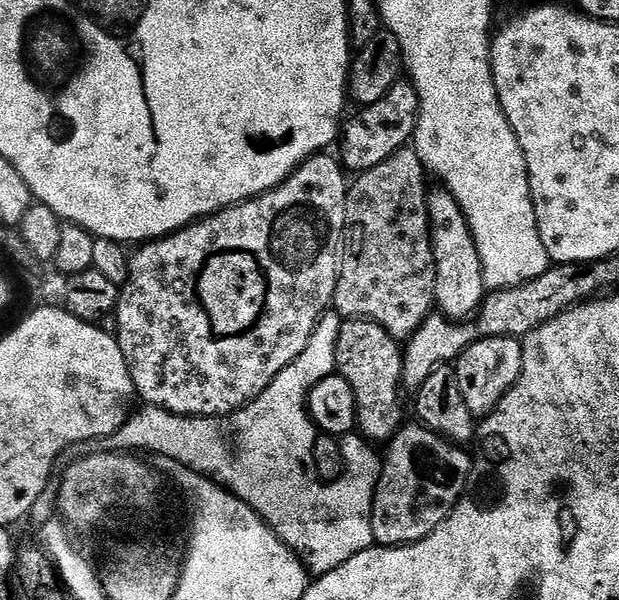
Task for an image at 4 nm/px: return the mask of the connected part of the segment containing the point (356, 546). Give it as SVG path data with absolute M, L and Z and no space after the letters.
M335 312L324 314L314 328L314 332L310 336L310 344L306 344L306 348L302 348L302 356L298 356L298 360L294 360L286 368L282 368L282 372L278 372L278 376L274 376L274 380L267 386L253 402L249 402L247 406L243 406L241 410L237 410L231 415L232 422L232 442L219 430L217 419L215 418L189 418L183 414L171 414L169 410L163 410L157 406L141 405L141 410L129 413L127 420L122 424L122 428L118 428L118 432L114 432L109 438L103 439L102 446L108 452L144 452L140 450L149 450L152 454L161 454L162 457L168 458L172 462L181 462L187 470L193 470L199 474L203 474L205 478L225 486L226 489L234 496L238 496L246 504L250 504L250 508L254 508L254 512L258 512L262 516L262 520L272 529L277 536L288 545L300 561L304 563L304 567L308 569L309 575L319 576L326 572L334 572L334 568L338 568L338 564L346 564L346 560L350 560L354 556L358 556L358 552L369 550L374 544L372 537L372 501L374 500L374 492L376 485L380 479L380 468L382 465L381 455L376 455L377 447L369 442L367 438L359 433L343 435L340 442L342 456L344 457L344 469L346 473L336 482L325 484L317 477L313 469L312 449L315 446L315 440L318 435L316 426L312 423L312 418L308 415L308 392L312 390L319 382L326 380L332 374L337 373L336 368L336 349L338 348L338 332L340 331L341 315Z

